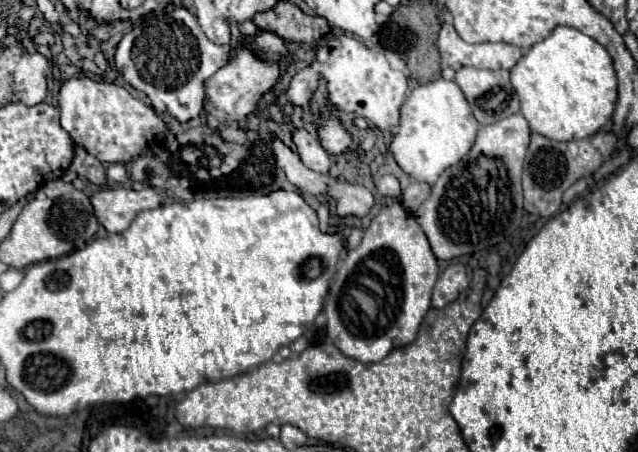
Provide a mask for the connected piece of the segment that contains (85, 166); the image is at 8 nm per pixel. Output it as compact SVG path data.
M75 145L75 157L73 157L73 163L69 169L73 173L77 173L79 177L91 181L93 185L99 185L99 187L107 185L103 163L95 155L87 153L81 145Z

